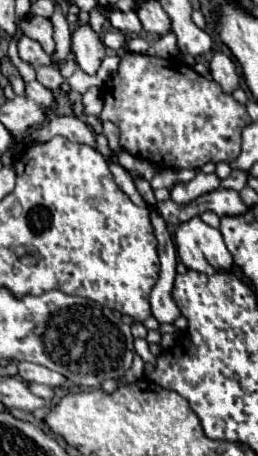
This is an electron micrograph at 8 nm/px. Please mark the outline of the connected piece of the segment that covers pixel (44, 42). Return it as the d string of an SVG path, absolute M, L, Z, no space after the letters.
M31 17L31 19L25 19L21 23L23 31L27 37L35 39L41 43L43 51L45 53L53 53L55 51L55 41L53 41L53 25L49 19L45 17Z

